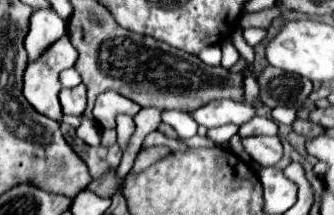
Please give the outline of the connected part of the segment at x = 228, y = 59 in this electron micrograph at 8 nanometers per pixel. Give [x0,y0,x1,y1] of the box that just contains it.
[221,41,239,69]

